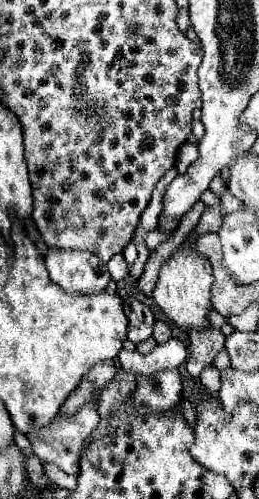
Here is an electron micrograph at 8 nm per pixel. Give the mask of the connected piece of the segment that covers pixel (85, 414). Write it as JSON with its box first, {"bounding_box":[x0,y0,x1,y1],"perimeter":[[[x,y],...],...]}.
{"bounding_box":[27,399,101,475],"perimeter":[[[91,399],[73,417],[63,417],[61,415],[61,417],[55,417],[55,421],[47,427],[31,429],[27,433],[27,439],[31,443],[33,453],[41,461],[49,461],[49,463],[57,465],[67,475],[79,475],[79,459],[81,459],[81,453],[83,453],[83,445],[89,439],[89,435],[93,433],[93,429],[99,425],[99,421],[101,421],[101,417],[97,413],[97,401]]]}

